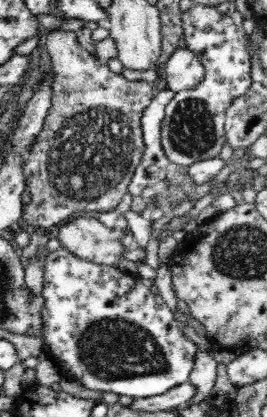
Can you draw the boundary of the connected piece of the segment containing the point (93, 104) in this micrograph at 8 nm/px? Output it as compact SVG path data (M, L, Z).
M61 27L45 30L42 42L50 53L54 69L52 107L48 111L44 127L37 143L24 159L23 176L25 190L22 195L21 223L35 229L59 225L81 211L105 213L113 211L127 192L144 151L143 131L140 127L145 109L155 97L153 84L147 81L128 81L121 74L109 70L85 50L75 31Z

